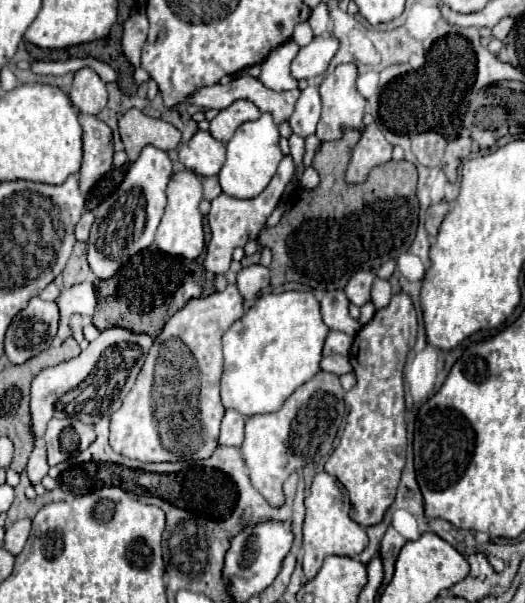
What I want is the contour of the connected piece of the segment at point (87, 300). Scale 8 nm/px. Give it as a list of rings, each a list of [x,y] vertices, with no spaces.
[[[91,280],[79,282],[71,288],[61,290],[61,296],[57,298],[57,306],[63,318],[71,314],[81,314],[81,316],[93,316],[95,306],[97,306],[97,290]]]

